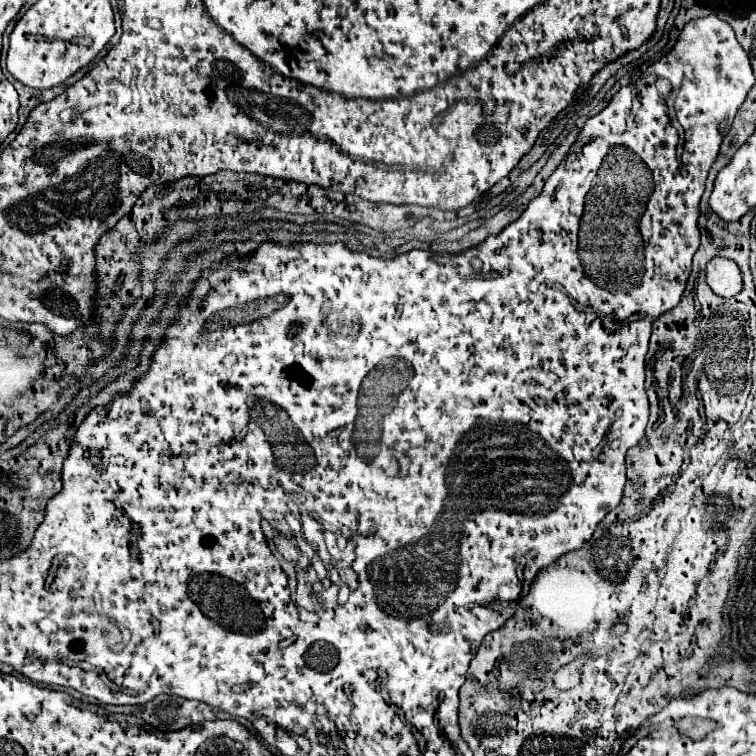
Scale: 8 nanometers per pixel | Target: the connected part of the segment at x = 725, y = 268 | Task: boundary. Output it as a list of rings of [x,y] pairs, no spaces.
[[[713,258],[707,264],[705,272],[707,272],[707,284],[717,296],[731,298],[741,290],[741,270],[733,260]]]

